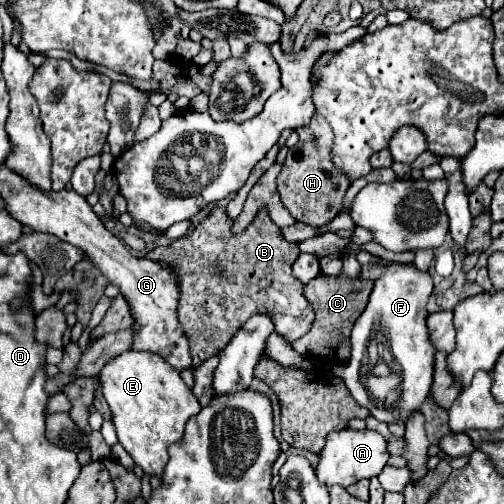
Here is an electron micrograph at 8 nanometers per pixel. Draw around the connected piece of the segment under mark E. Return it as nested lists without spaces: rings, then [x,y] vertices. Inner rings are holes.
[[[136,350],[122,352],[110,360],[100,370],[100,382],[104,398],[112,410],[118,442],[144,470],[144,474],[162,478],[168,464],[168,446],[182,440],[186,422],[190,416],[200,412],[200,404],[192,390],[160,356]]]

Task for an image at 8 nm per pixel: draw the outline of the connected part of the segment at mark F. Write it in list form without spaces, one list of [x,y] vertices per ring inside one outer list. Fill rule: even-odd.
[[[390,264],[386,268],[386,272],[376,280],[376,286],[370,294],[370,302],[352,328],[350,362],[346,364],[346,368],[336,368],[336,376],[340,376],[346,382],[354,400],[360,406],[368,408],[370,414],[384,424],[394,424],[394,422],[406,424],[410,414],[418,412],[430,396],[432,380],[434,380],[434,354],[436,354],[436,348],[430,340],[430,332],[428,332],[428,324],[426,324],[426,318],[428,318],[426,304],[428,304],[430,294],[432,294],[432,278],[428,272],[416,270],[414,264],[406,264],[406,266]],[[376,336],[384,336],[384,340],[402,372],[402,382],[400,382],[402,396],[392,404],[390,410],[378,408],[376,402],[370,398],[366,386],[362,384],[362,366],[364,366],[362,360],[368,356],[368,344]]]

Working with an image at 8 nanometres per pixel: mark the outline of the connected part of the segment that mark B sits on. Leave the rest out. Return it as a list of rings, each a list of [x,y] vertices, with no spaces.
[[[216,206],[188,236],[174,240],[170,246],[156,246],[146,254],[146,258],[154,262],[166,262],[172,274],[178,278],[178,322],[182,324],[190,344],[192,370],[208,360],[218,348],[224,348],[224,344],[236,334],[236,330],[254,314],[264,312],[266,316],[270,316],[276,326],[276,334],[286,338],[290,344],[302,338],[314,322],[314,310],[304,298],[304,284],[300,284],[300,280],[292,276],[292,264],[300,254],[298,244],[290,244],[288,240],[284,240],[282,230],[272,224],[266,208],[260,210],[256,220],[252,220],[252,224],[242,234],[234,234],[232,224],[234,220],[226,214],[226,208]]]

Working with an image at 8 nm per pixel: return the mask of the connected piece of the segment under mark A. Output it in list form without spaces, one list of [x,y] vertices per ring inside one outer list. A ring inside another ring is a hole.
[[[344,428],[340,432],[330,432],[324,450],[320,452],[320,462],[316,466],[318,478],[320,482],[324,482],[326,486],[350,486],[354,482],[358,482],[360,478],[372,478],[378,476],[382,472],[382,468],[388,462],[388,448],[386,448],[386,440],[380,432],[374,430],[350,430]]]

